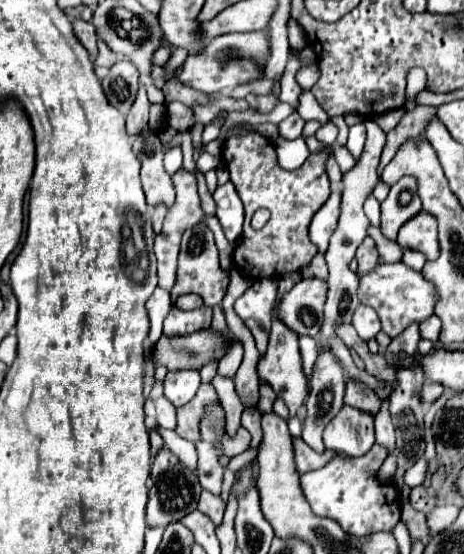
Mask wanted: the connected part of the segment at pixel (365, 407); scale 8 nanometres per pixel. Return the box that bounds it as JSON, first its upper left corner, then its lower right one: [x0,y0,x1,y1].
[345,379,381,415]

